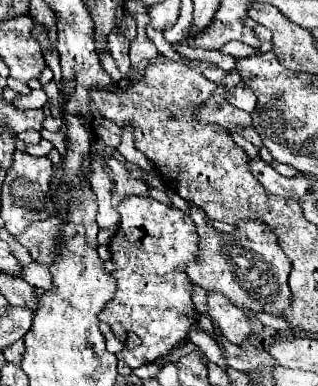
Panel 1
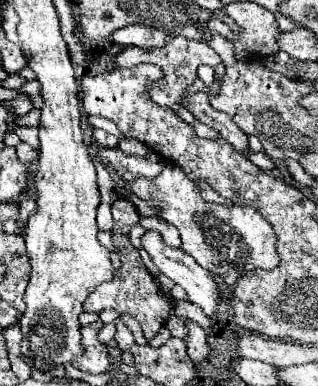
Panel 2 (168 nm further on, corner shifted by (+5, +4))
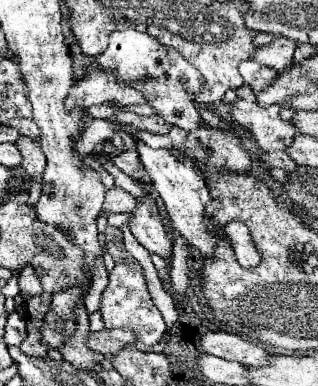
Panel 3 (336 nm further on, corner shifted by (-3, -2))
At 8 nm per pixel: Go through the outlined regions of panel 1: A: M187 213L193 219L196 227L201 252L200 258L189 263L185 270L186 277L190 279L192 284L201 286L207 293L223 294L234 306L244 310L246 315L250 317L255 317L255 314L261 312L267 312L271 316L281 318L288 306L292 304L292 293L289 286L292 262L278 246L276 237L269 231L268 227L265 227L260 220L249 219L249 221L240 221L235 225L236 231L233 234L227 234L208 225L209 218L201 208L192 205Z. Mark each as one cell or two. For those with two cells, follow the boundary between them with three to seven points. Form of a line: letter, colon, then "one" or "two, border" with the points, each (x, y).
A: one

